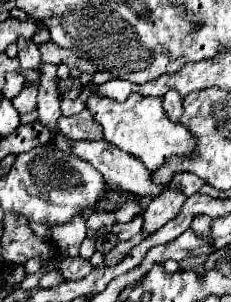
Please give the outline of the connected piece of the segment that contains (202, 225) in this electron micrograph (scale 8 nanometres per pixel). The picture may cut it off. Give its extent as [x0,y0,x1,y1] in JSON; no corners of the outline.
[191,214,213,242]

